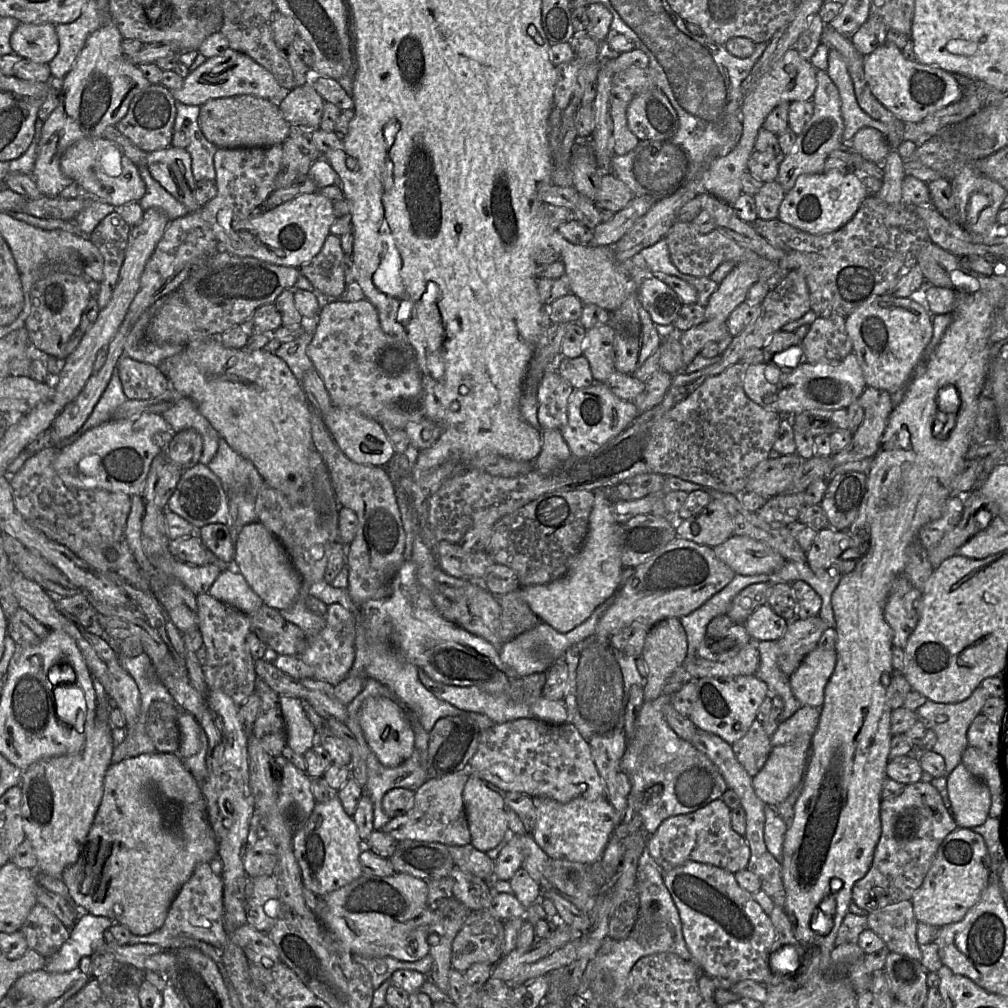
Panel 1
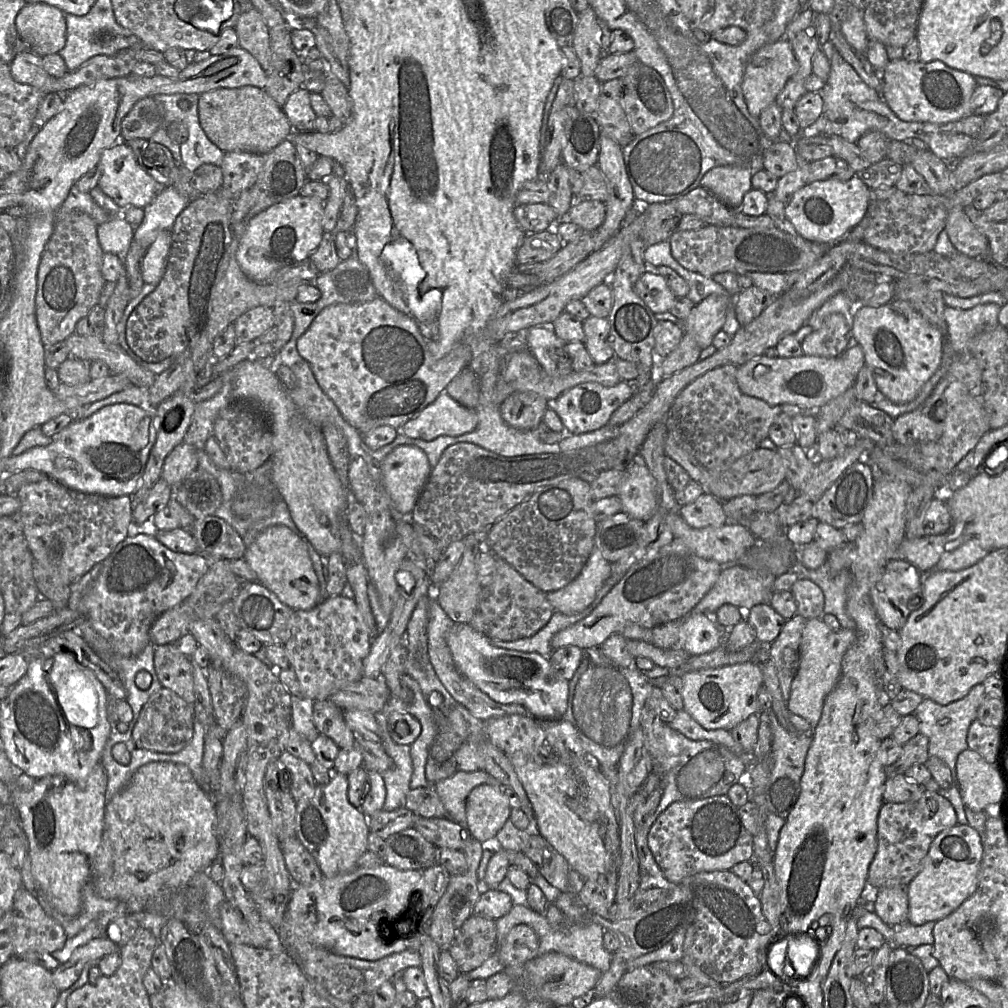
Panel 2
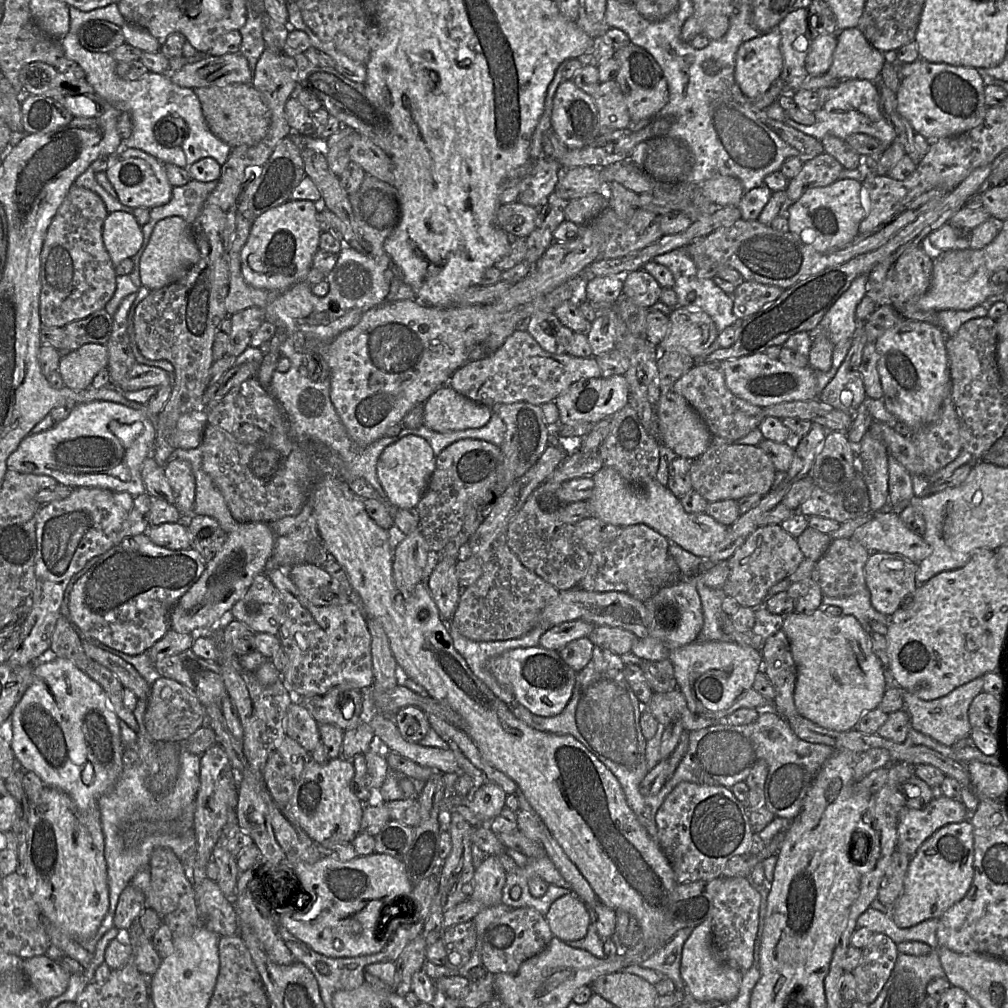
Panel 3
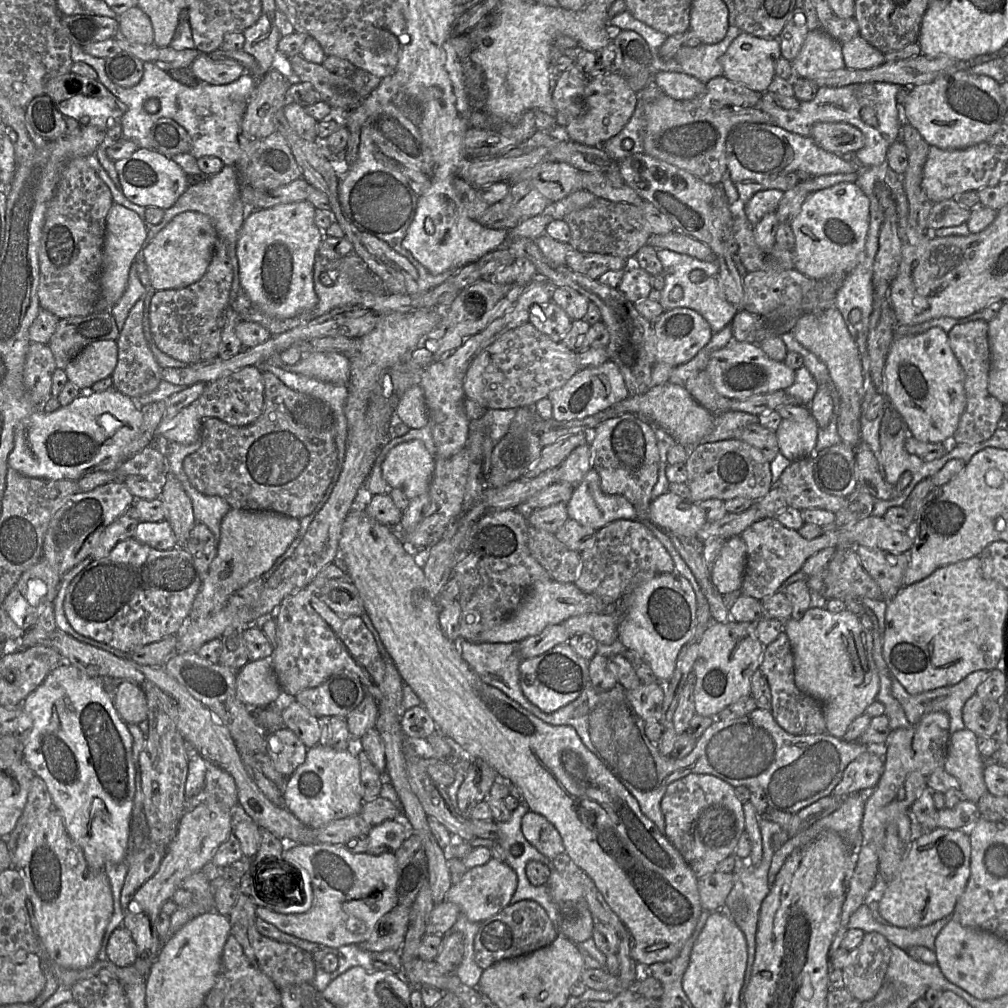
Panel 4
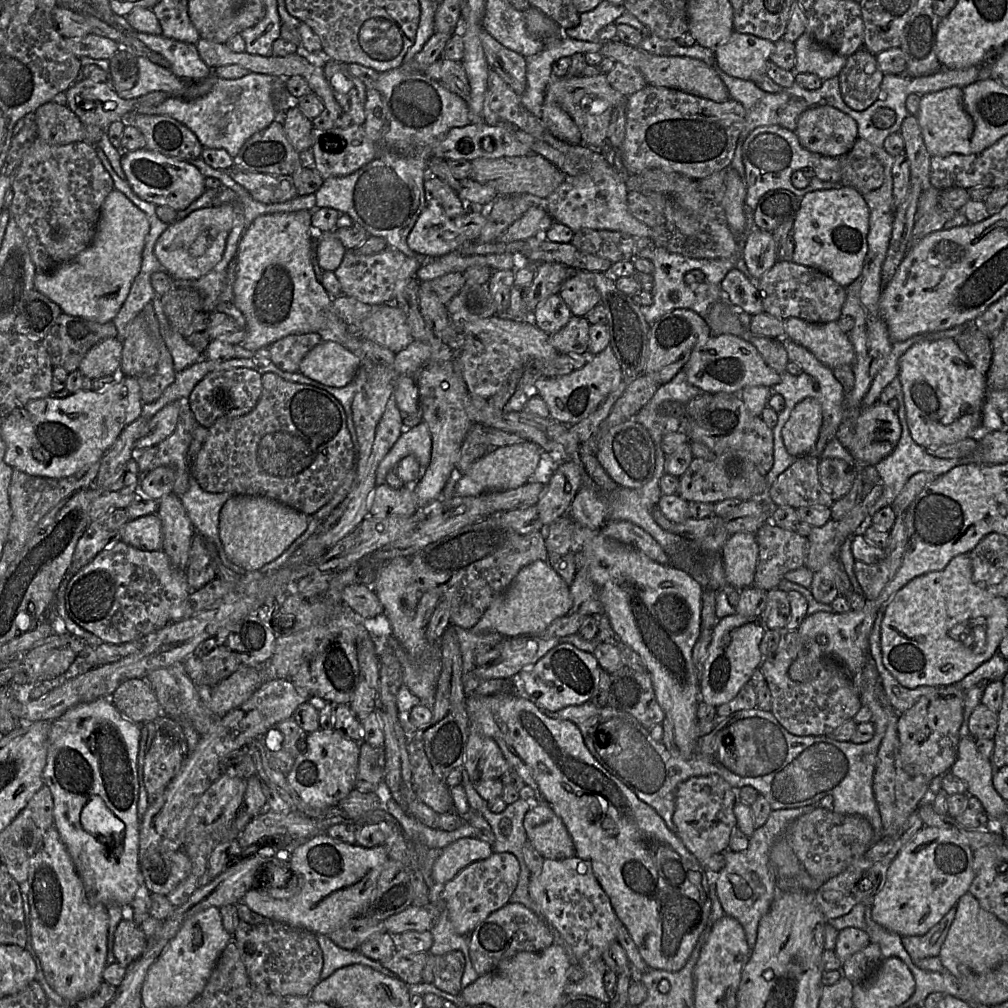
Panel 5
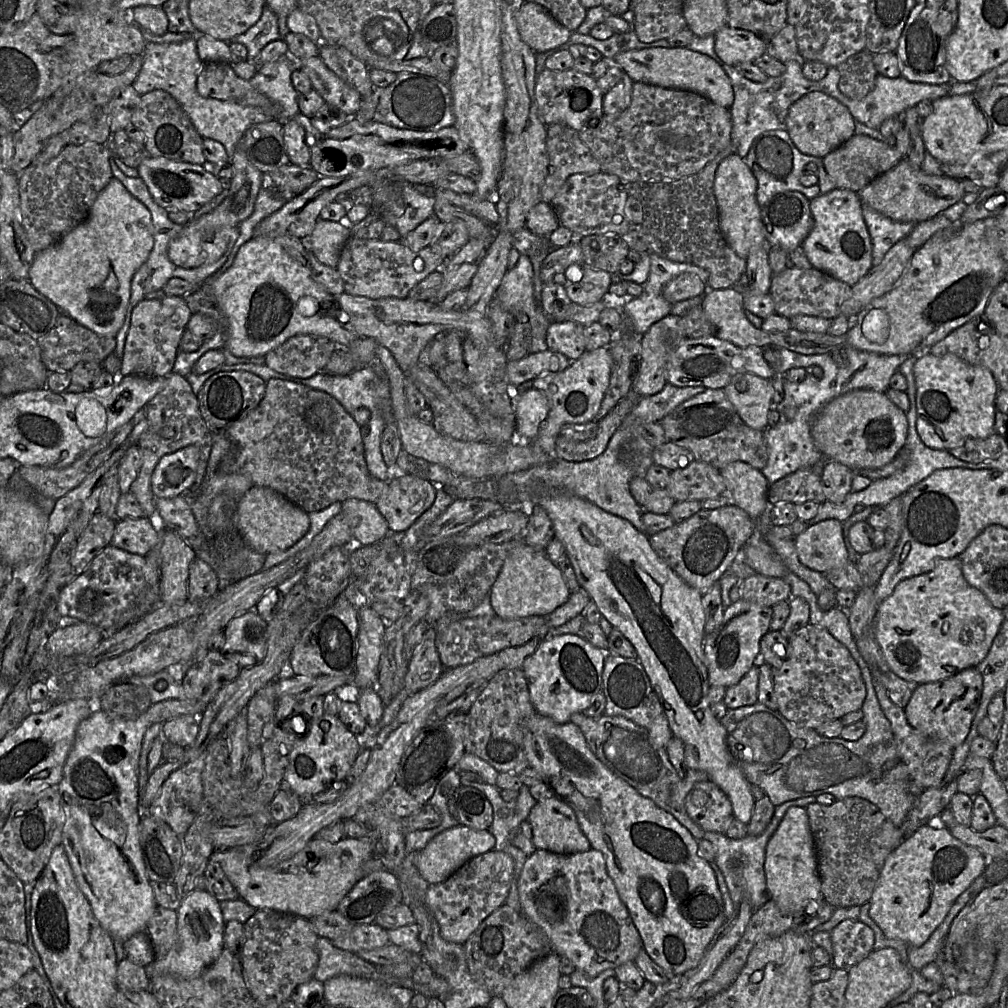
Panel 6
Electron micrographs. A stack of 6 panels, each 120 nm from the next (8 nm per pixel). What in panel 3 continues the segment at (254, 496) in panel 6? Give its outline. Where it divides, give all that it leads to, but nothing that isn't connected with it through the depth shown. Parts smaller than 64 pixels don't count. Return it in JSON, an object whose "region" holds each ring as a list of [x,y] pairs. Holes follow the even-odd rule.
{"region":[[[238,522],[236,528],[228,533],[222,548],[206,563],[199,579],[174,606],[170,629],[198,635],[222,626],[231,608],[246,593],[253,579],[265,571],[276,537],[269,523]]]}

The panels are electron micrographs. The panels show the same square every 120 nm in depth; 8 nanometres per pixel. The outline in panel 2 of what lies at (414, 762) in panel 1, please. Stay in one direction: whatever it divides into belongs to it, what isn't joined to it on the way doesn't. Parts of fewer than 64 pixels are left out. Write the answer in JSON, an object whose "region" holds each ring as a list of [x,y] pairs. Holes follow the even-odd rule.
{"region":[[[381,729],[380,744],[394,762],[390,769],[381,773],[386,790],[382,809],[392,811],[403,806],[410,790],[409,782],[413,770],[410,746],[395,743],[388,729]]]}

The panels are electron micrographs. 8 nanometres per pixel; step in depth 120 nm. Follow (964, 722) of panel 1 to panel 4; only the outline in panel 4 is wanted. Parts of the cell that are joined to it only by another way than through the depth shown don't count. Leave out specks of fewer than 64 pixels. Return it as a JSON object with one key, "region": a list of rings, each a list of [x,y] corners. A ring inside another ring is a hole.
{"region":[[[978,670],[969,674],[955,685],[944,686],[934,690],[912,695],[906,691],[903,685],[892,674],[892,694],[902,705],[910,724],[917,724],[921,718],[931,712],[946,712],[950,718],[950,734],[966,729],[963,720],[963,707],[967,700],[976,694],[977,687],[987,679],[989,671]]]}

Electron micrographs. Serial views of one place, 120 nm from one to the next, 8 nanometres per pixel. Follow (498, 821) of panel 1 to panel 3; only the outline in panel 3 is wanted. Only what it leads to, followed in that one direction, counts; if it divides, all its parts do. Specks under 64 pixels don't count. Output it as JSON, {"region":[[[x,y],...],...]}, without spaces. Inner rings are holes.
{"region":[[[482,784],[468,794],[469,808],[479,816],[481,824],[489,824],[505,807],[507,794],[497,784]]]}

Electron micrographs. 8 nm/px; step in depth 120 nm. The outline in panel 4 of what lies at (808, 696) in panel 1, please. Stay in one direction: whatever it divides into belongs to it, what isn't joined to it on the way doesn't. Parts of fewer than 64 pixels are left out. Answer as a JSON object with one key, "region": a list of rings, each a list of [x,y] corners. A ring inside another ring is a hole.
{"region":[[[818,607],[808,609],[800,620],[787,619],[783,631],[788,635],[794,654],[796,686],[821,703],[827,733],[843,739],[849,725],[865,713],[879,692],[872,633],[847,609],[831,613]]]}

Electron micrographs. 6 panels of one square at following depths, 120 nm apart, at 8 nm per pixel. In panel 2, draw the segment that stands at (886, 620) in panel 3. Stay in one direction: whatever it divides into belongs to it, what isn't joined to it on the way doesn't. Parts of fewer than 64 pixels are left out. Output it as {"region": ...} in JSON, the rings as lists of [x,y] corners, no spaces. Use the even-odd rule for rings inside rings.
{"region":[[[796,561],[790,571],[797,574],[799,579],[806,578],[817,584],[824,595],[824,613],[836,616],[842,628],[855,630],[855,622],[846,609],[847,589],[851,583],[849,570],[842,570],[832,577],[829,575],[827,564],[812,570]]]}

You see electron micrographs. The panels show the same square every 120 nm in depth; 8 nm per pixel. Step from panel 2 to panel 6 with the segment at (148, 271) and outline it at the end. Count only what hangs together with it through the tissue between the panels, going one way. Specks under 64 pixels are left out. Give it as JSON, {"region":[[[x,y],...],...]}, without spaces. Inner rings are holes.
{"region":[[[241,140],[231,159],[234,175],[229,181],[227,197],[211,212],[198,219],[190,220],[170,242],[168,257],[176,266],[192,269],[216,262],[224,254],[232,230],[239,227],[240,223],[252,214],[257,194],[263,185],[264,174],[250,162],[240,144]]]}

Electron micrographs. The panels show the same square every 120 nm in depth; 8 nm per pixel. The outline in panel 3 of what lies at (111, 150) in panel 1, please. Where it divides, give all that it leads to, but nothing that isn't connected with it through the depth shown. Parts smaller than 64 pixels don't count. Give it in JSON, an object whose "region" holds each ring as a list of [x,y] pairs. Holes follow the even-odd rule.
{"region":[[[122,148],[105,172],[117,193],[117,199],[130,208],[152,209],[167,204],[172,198],[173,186],[168,181],[164,163],[142,150]]]}

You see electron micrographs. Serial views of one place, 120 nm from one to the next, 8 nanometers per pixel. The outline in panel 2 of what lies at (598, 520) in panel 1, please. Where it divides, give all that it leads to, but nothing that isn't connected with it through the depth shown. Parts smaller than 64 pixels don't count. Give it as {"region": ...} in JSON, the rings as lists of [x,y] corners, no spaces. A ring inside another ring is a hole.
{"region":[[[595,546],[580,574],[565,587],[546,594],[555,609],[566,615],[584,611],[611,574],[611,563]]]}

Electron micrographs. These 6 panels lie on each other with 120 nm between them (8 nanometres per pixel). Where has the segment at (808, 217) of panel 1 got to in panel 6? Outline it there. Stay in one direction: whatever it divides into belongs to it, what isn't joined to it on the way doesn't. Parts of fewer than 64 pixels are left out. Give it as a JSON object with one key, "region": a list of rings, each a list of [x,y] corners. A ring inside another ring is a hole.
{"region":[[[834,188],[810,200],[813,226],[801,248],[812,267],[849,286],[855,285],[872,267],[872,242],[863,219],[862,201],[858,193]]]}

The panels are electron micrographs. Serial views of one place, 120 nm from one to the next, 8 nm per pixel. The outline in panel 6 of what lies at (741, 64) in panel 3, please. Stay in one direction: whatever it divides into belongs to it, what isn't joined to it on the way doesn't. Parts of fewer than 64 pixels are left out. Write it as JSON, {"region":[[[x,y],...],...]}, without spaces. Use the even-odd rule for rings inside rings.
{"region":[[[728,24],[714,34],[715,52],[721,60],[736,66],[742,62],[753,62],[767,52],[767,43],[753,32],[732,28]]]}

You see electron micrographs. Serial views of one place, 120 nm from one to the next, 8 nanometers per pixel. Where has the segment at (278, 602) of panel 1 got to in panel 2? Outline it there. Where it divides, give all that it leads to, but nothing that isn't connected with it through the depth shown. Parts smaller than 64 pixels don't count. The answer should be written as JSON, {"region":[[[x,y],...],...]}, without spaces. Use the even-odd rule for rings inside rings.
{"region":[[[269,526],[246,547],[243,558],[255,572],[257,580],[293,610],[308,610],[322,601],[320,585],[307,550],[307,542],[285,526]]]}

